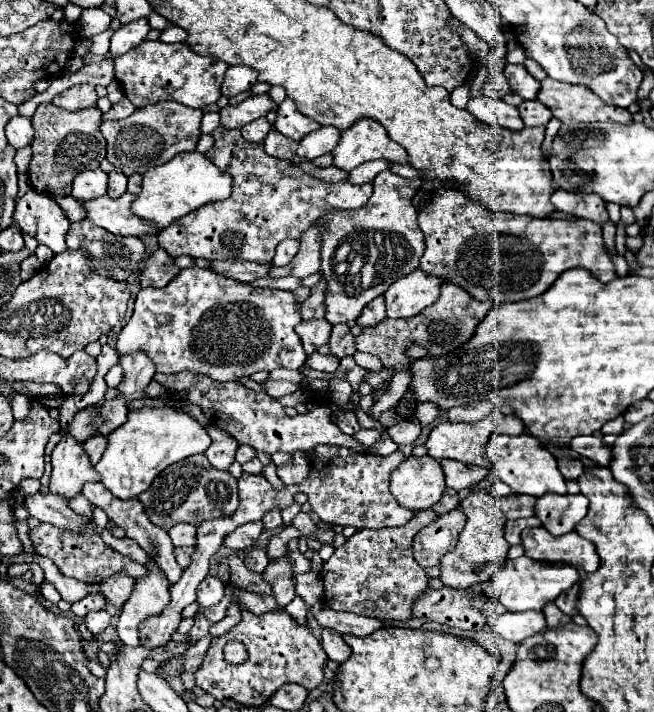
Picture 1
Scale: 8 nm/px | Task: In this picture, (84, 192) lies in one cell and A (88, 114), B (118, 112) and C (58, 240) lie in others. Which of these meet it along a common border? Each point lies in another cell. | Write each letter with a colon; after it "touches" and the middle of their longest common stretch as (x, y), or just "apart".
A: touches (79, 173)
B: apart
C: apart

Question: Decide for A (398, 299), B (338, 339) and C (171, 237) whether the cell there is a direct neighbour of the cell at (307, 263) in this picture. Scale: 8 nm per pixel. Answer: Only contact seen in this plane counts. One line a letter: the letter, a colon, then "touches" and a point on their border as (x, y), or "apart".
A: apart
B: apart
C: touches (306, 230)

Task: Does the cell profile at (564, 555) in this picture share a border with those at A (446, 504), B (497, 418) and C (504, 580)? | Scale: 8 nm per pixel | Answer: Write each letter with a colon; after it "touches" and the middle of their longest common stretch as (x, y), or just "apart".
A: apart
B: apart
C: touches (549, 562)

